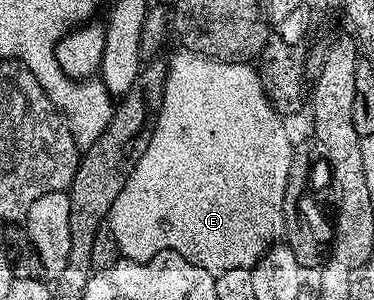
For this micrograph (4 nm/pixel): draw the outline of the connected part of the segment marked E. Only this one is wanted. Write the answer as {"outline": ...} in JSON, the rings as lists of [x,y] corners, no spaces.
{"outline":[[[184,48],[178,51],[178,54],[167,62],[161,115],[157,127],[153,129],[151,144],[135,164],[135,172],[131,172],[123,192],[119,192],[107,219],[107,229],[115,236],[120,257],[130,262],[146,262],[159,252],[170,250],[191,260],[191,264],[199,264],[199,268],[207,268],[207,272],[211,272],[214,276],[233,268],[250,269],[269,251],[270,246],[284,235],[283,200],[287,192],[287,172],[291,168],[295,146],[294,143],[289,143],[289,134],[281,123],[284,122],[282,115],[278,114],[267,100],[263,92],[261,75],[254,67],[252,70],[252,65],[244,62],[220,62]]]}

